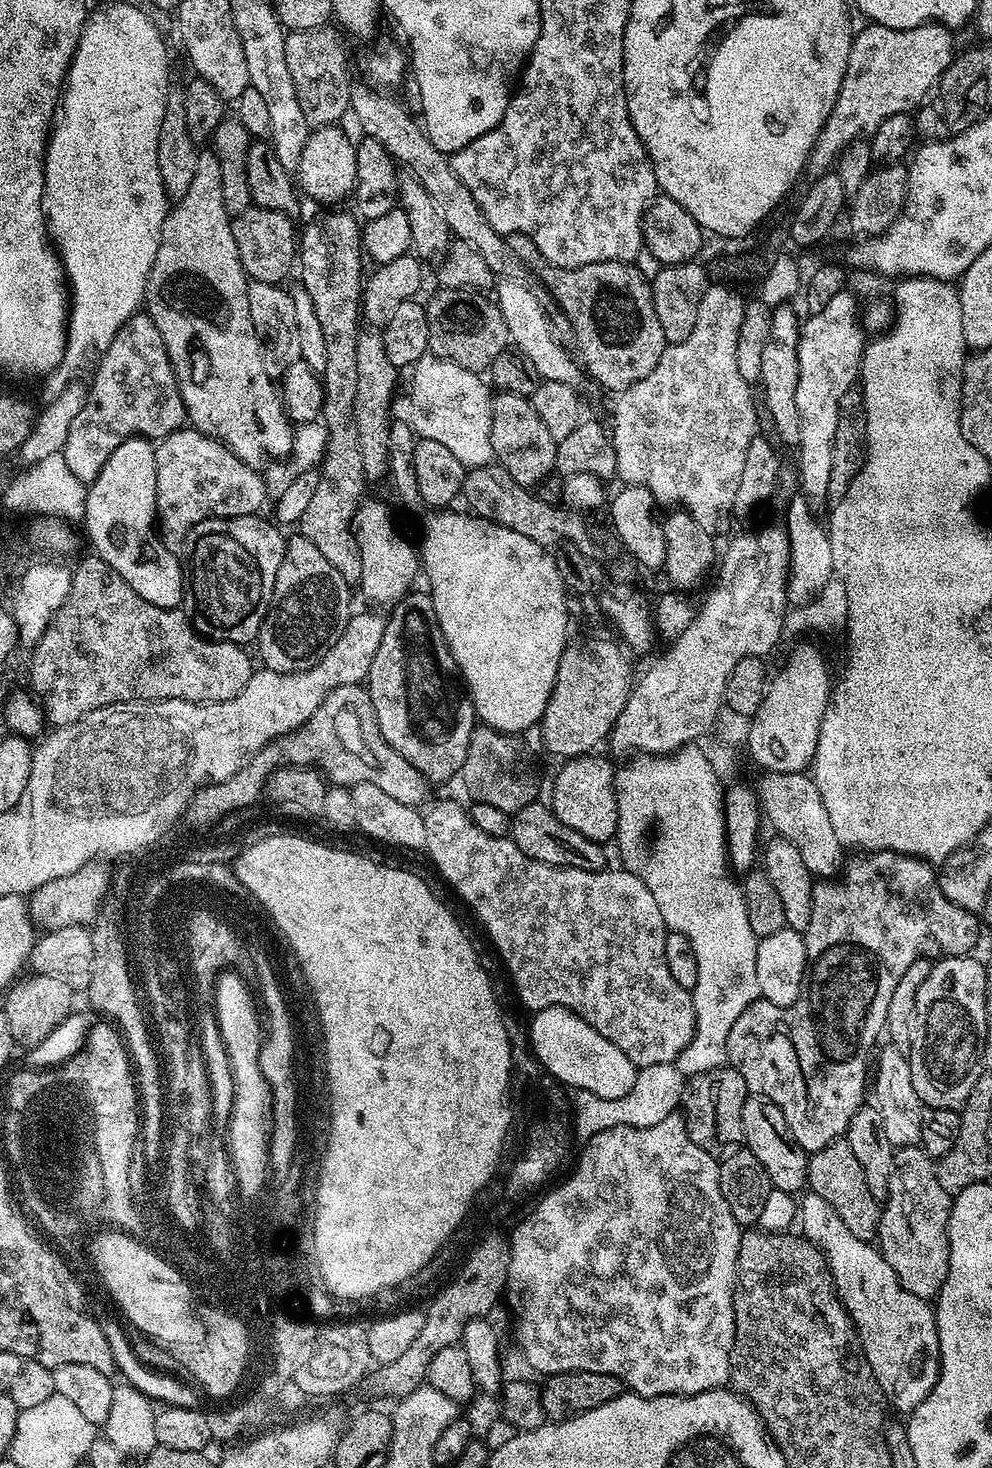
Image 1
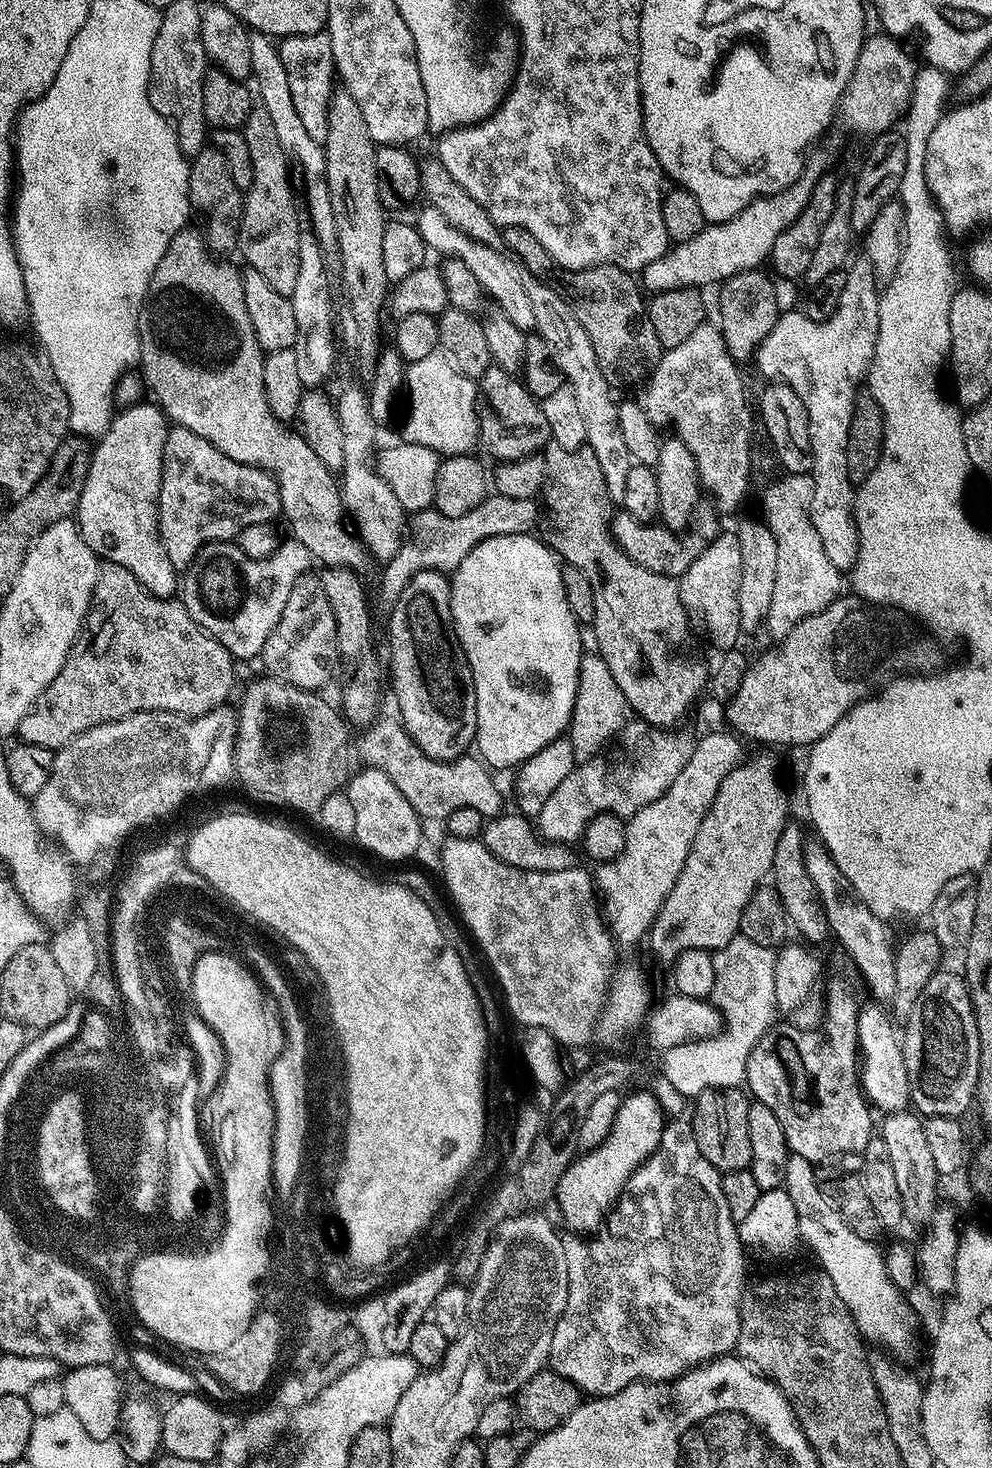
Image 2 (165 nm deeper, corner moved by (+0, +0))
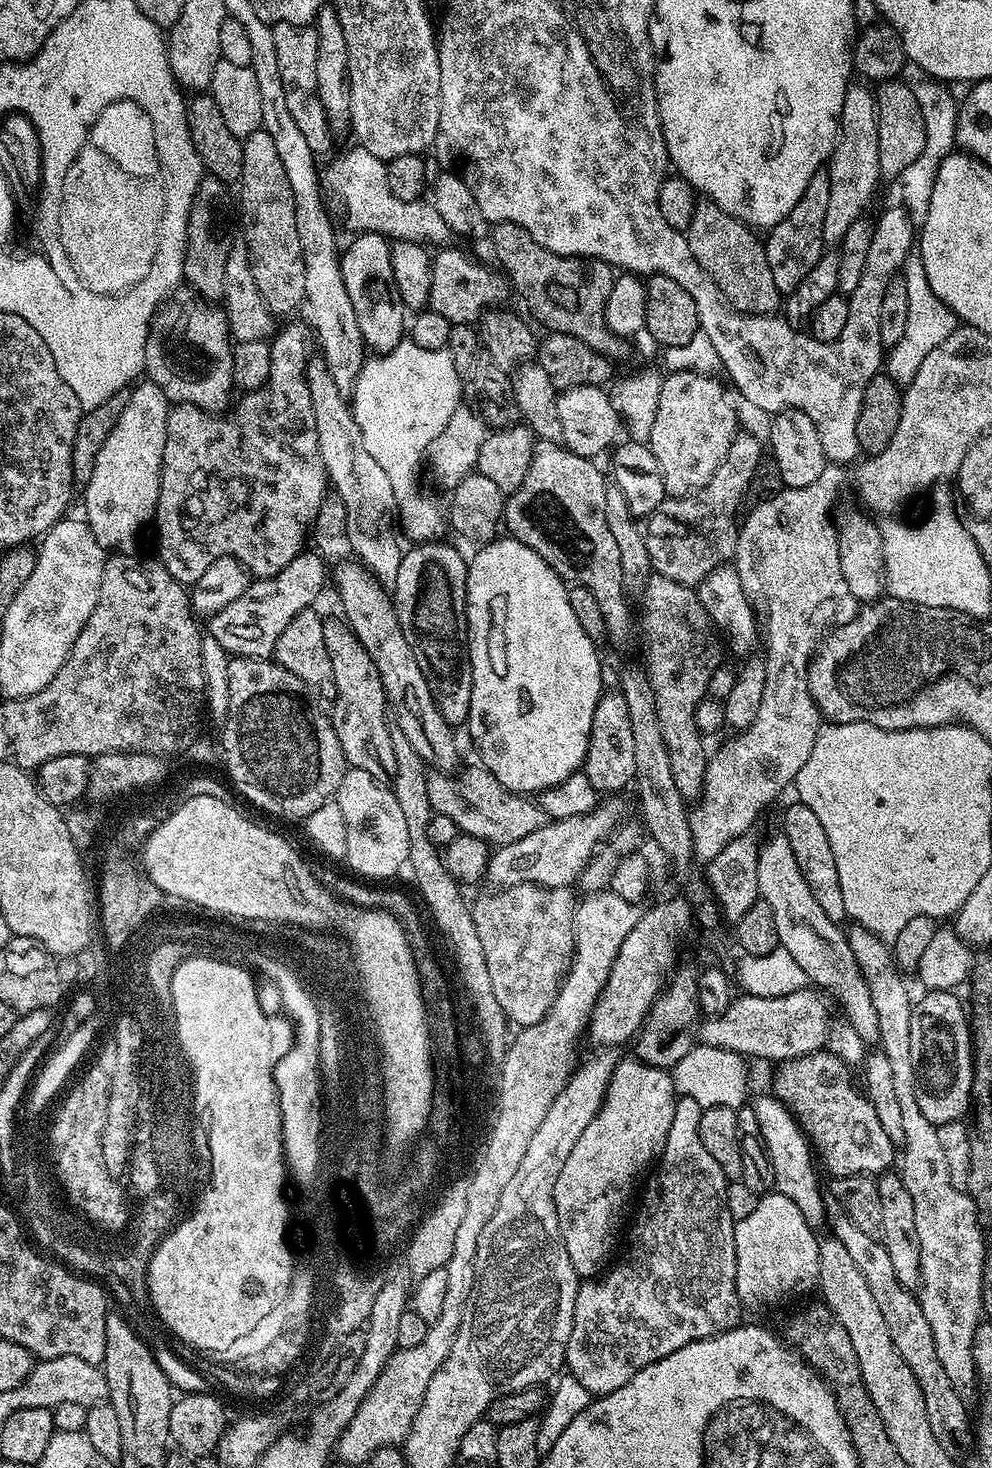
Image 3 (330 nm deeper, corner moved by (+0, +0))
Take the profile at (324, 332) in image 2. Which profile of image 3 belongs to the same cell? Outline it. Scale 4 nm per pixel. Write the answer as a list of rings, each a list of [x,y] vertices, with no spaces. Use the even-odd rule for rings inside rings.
[[[322,358],[308,362],[308,385],[314,410],[314,426],[318,430],[318,454],[322,454],[324,469],[334,494],[346,506],[346,538],[350,538],[353,555],[389,592],[396,587],[398,569],[404,553],[398,531],[398,489],[390,486],[386,470],[362,442],[362,430],[354,422],[349,397],[334,383],[334,378]]]

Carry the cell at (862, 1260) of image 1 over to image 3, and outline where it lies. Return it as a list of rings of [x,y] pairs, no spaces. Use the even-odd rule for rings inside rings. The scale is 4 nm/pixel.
[[[765,1094],[754,1100],[751,1101],[750,1107],[756,1115],[760,1138],[768,1154],[768,1166],[775,1191],[790,1198],[790,1202],[794,1202],[794,1206],[802,1210],[802,1218],[806,1218],[808,1224],[823,1225],[826,1220],[826,1196],[825,1193],[824,1196],[820,1193],[820,1178],[816,1174],[817,1163],[814,1161],[814,1154],[810,1149],[810,1142],[805,1131],[798,1123],[797,1117],[793,1116],[792,1109],[776,1096]]]

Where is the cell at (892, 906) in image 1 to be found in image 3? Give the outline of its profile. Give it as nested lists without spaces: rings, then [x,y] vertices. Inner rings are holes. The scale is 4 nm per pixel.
[[[828,1051],[811,1052],[792,1060],[779,1061],[772,1076],[771,1095],[787,1104],[793,1116],[802,1120],[804,1116],[803,1123],[807,1135],[814,1141],[819,1161],[832,1171],[833,1177],[883,1174],[893,1167],[897,1159],[897,1145],[892,1143],[890,1134],[882,1130],[882,1122],[878,1122],[878,1114],[874,1114],[874,1106],[867,1095],[852,1085],[849,1065]]]

